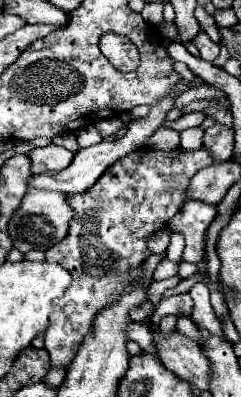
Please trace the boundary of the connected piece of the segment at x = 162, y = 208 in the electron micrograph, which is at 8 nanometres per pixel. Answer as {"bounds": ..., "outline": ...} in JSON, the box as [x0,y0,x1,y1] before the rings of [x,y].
{"bounds":[44,147,214,369],"outline":[[[142,147],[126,155],[126,159],[118,159],[90,191],[66,195],[70,207],[74,207],[70,231],[62,243],[56,243],[46,251],[46,261],[60,263],[72,275],[70,289],[56,299],[50,325],[44,333],[44,349],[50,355],[52,367],[66,369],[70,365],[82,339],[90,335],[94,315],[122,291],[126,271],[138,267],[138,263],[144,263],[152,255],[148,237],[168,227],[170,219],[188,199],[186,187],[192,175],[212,163],[214,161],[204,147],[198,151],[156,151]]]}

